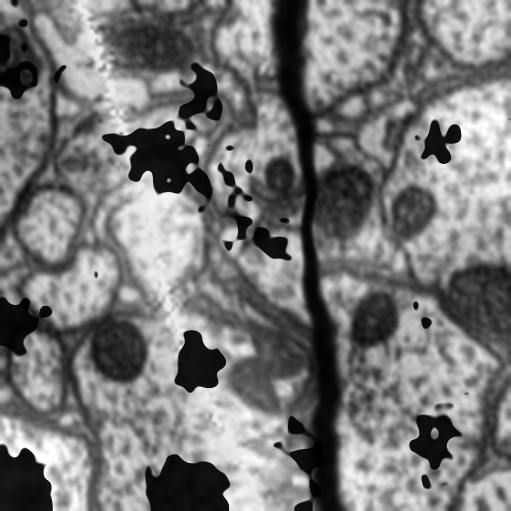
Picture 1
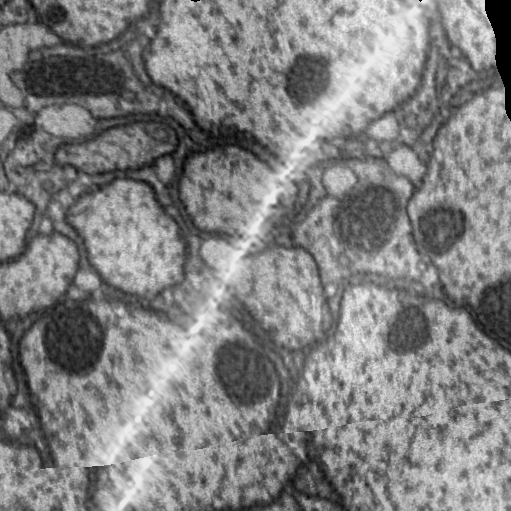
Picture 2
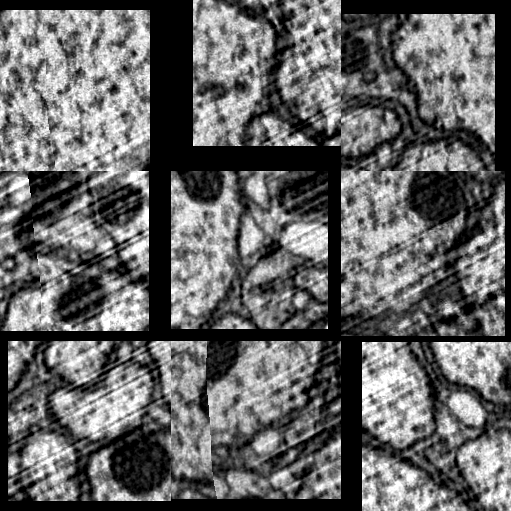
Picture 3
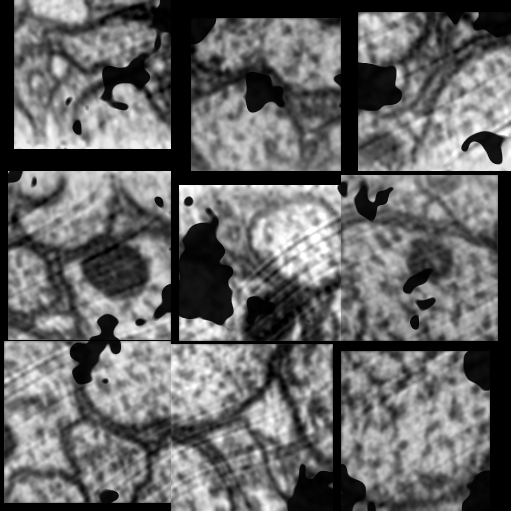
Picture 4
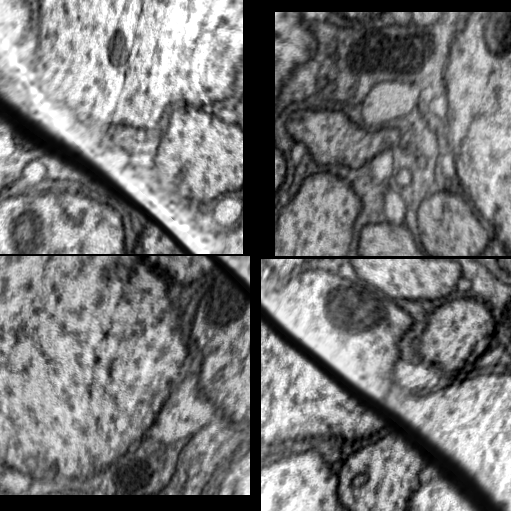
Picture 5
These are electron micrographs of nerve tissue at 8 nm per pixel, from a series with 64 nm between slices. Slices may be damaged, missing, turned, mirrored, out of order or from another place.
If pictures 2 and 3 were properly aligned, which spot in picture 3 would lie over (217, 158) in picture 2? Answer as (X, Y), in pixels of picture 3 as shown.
(433, 152)

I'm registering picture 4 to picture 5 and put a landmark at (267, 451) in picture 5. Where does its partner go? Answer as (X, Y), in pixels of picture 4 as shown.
(197, 432)

